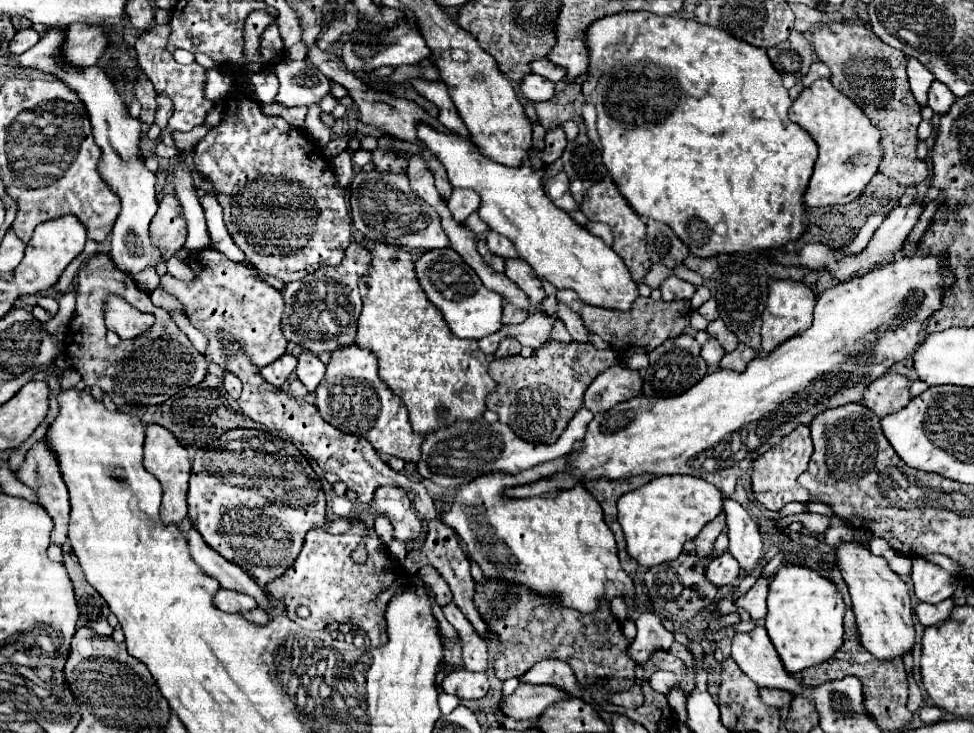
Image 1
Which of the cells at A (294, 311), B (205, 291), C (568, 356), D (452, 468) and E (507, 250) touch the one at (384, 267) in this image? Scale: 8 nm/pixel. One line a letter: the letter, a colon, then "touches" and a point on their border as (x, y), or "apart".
A: touches (360, 294)
B: apart
C: touches (493, 380)
D: touches (453, 424)
E: apart

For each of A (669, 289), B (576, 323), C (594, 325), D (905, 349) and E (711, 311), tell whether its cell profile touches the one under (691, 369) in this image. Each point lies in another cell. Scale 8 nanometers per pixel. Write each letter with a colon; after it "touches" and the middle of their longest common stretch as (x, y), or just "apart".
A: apart
B: apart
C: touches (663, 342)
D: touches (677, 393)
E: apart

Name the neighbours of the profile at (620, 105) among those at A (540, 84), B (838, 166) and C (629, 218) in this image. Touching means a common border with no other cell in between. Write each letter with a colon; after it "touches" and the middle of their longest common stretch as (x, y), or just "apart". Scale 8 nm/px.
A: apart
B: touches (816, 149)
C: touches (625, 197)

